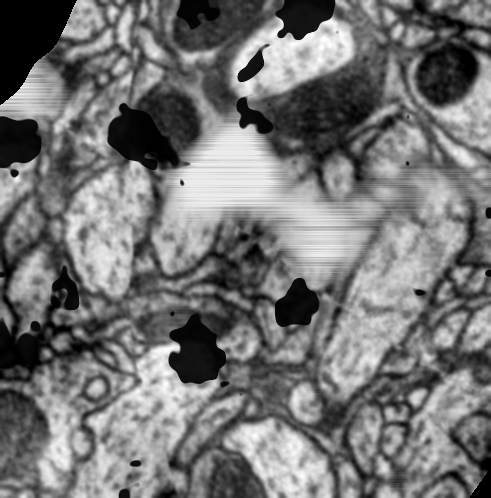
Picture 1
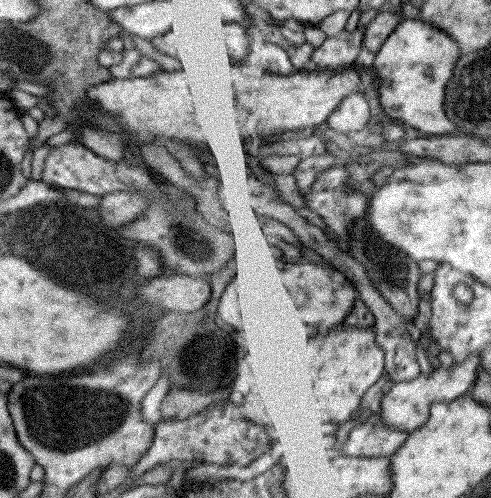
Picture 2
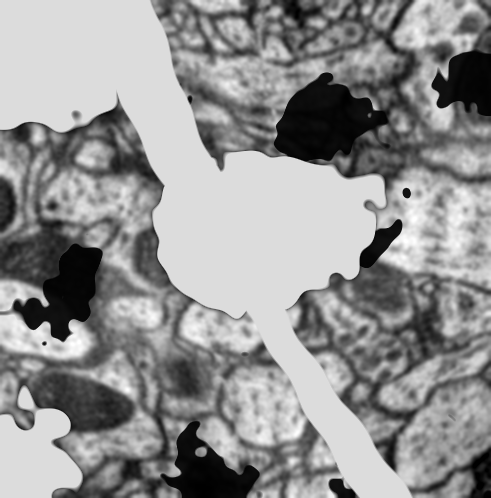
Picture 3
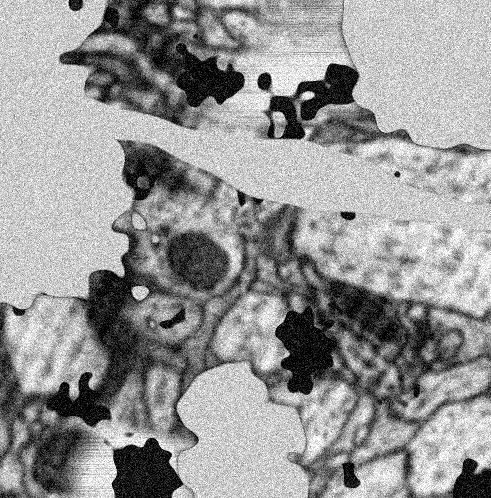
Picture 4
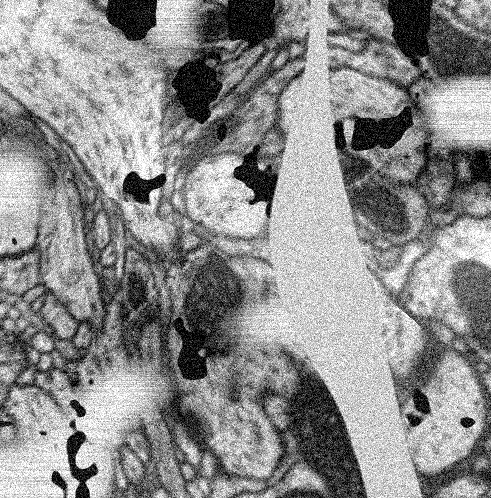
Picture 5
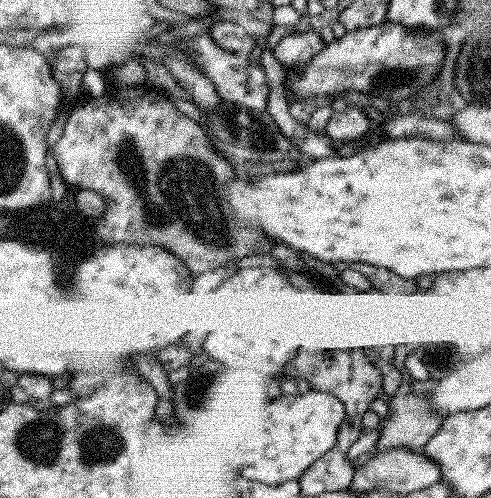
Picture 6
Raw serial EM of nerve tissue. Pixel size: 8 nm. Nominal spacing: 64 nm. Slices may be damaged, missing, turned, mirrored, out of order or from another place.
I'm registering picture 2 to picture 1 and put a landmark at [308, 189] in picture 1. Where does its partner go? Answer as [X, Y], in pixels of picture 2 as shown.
[173, 214]

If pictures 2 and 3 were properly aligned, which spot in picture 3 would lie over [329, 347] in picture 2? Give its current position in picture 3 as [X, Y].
[256, 373]

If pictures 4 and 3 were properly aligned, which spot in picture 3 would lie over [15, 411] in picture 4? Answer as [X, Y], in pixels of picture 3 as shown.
[3, 364]

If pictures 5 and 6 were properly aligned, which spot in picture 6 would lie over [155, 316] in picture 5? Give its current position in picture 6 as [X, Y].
[225, 133]

